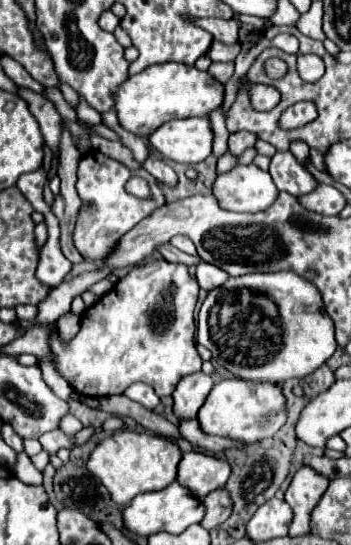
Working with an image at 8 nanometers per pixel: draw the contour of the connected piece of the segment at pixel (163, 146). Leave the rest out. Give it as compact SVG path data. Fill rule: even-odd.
M184 118L172 120L154 130L148 136L152 148L156 148L164 158L198 164L212 152L212 130L208 118Z

